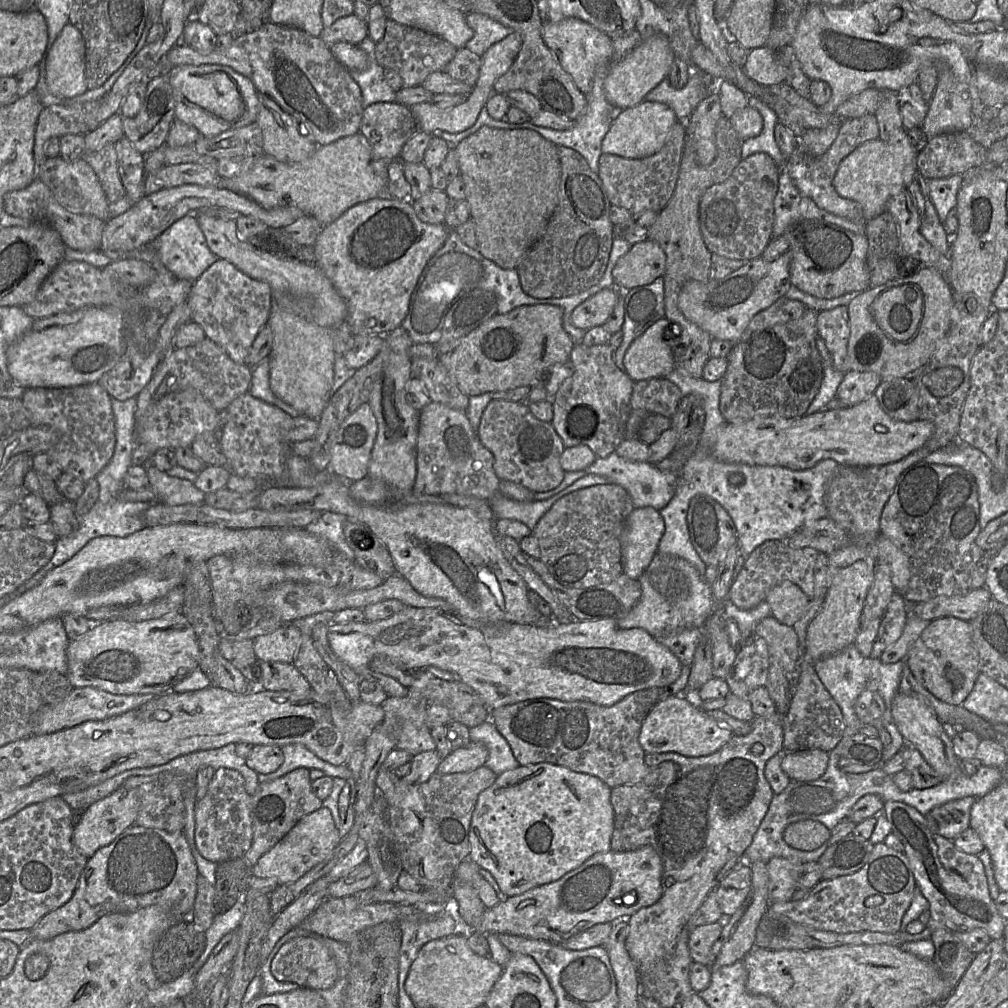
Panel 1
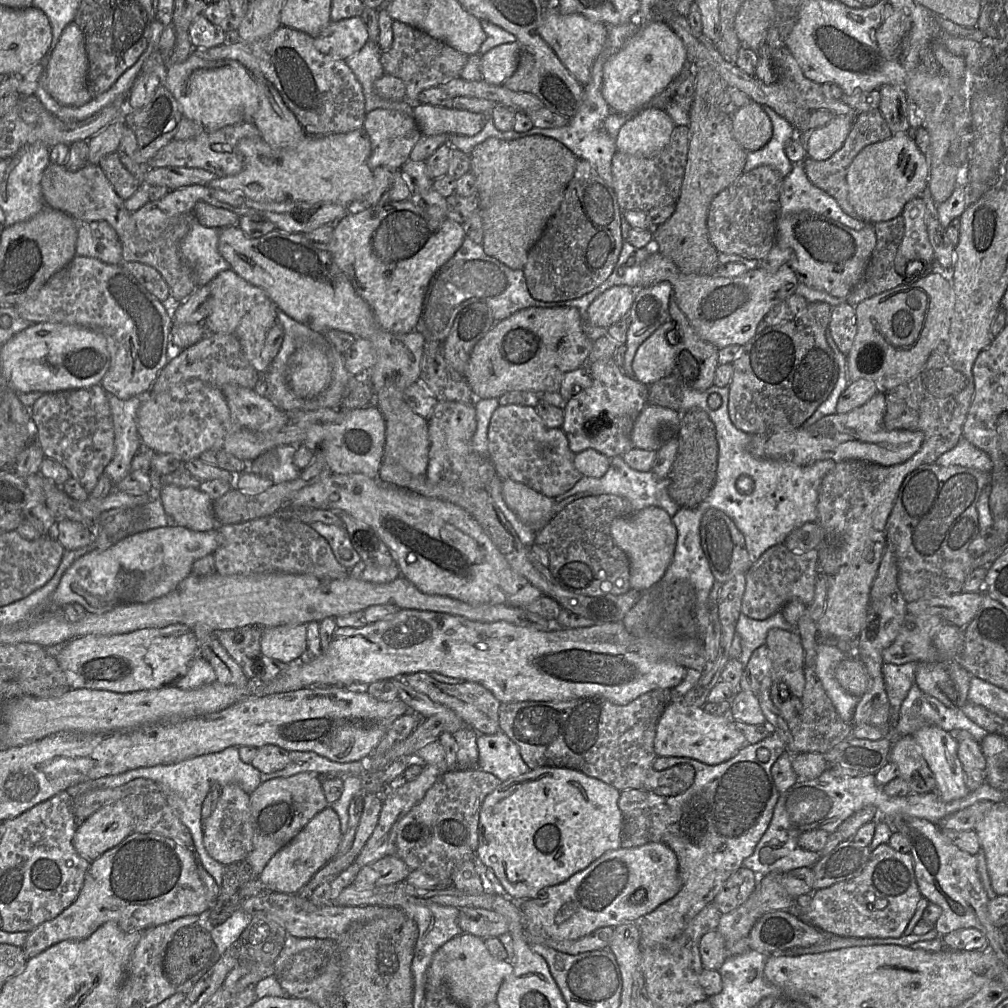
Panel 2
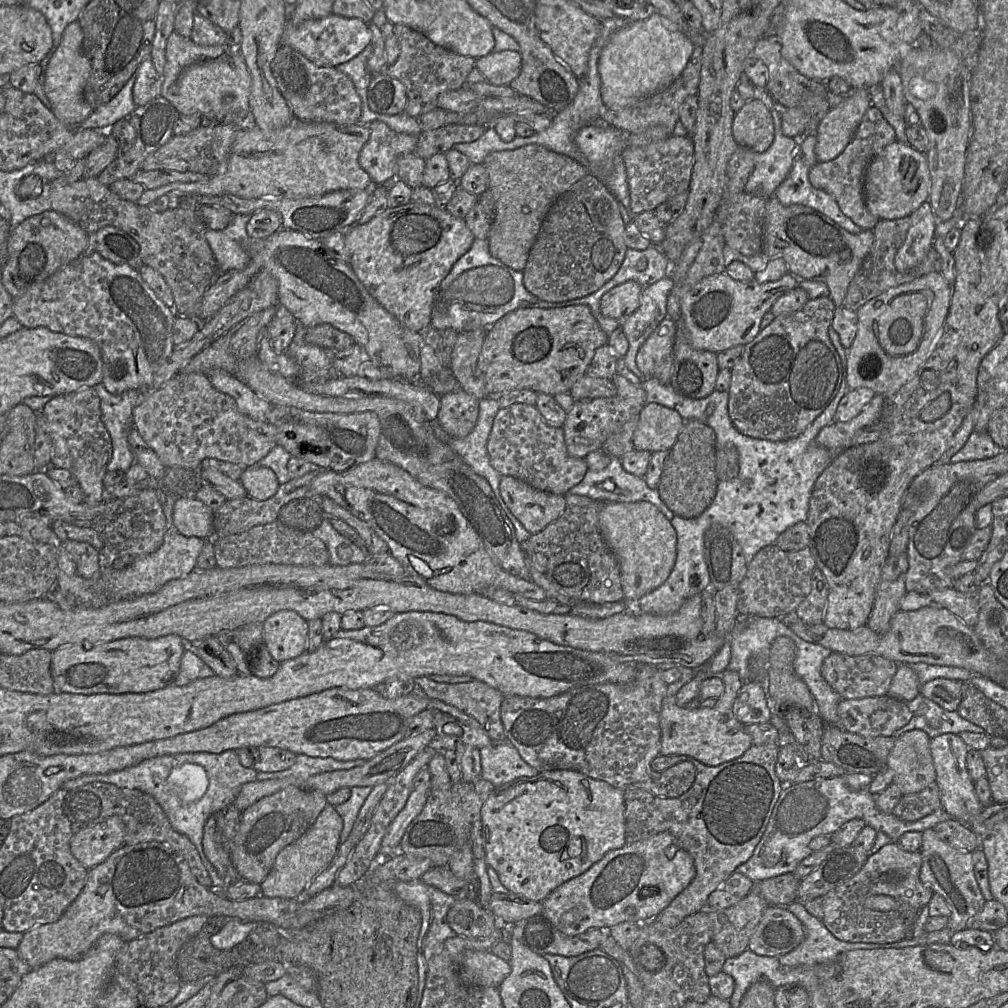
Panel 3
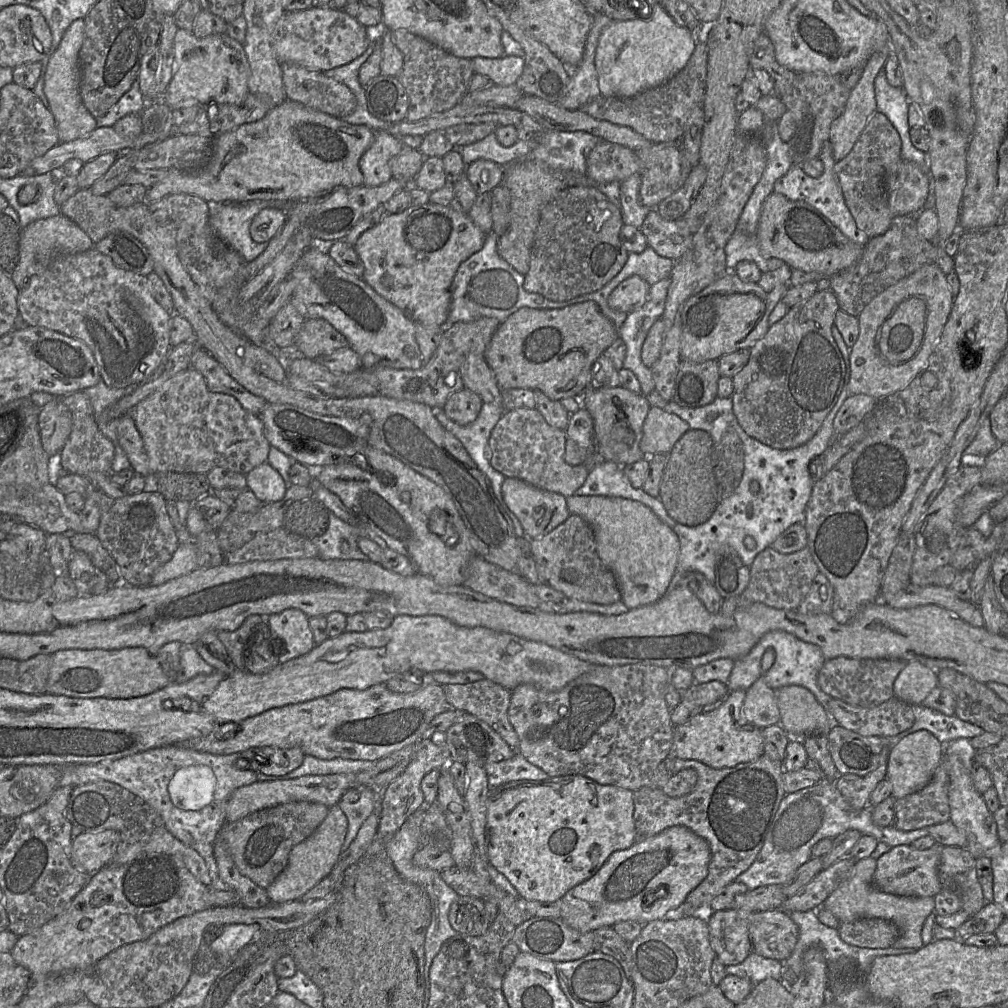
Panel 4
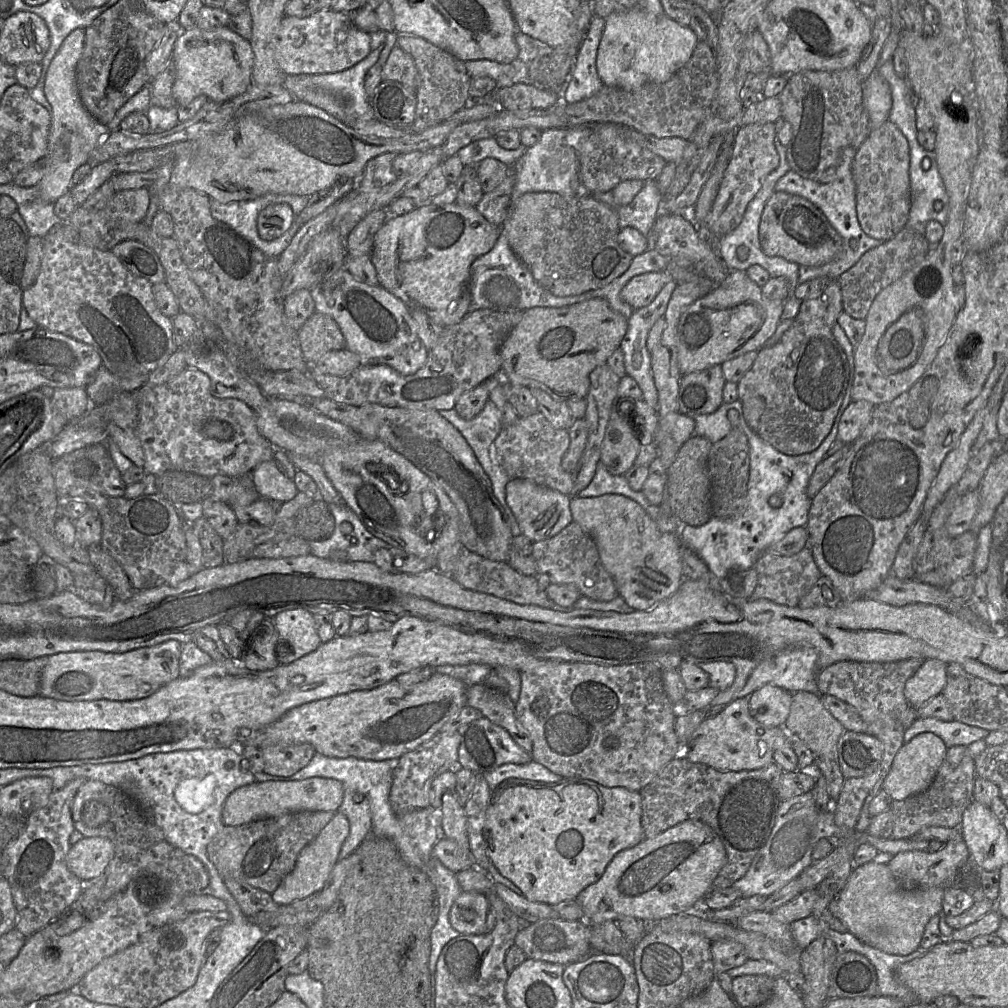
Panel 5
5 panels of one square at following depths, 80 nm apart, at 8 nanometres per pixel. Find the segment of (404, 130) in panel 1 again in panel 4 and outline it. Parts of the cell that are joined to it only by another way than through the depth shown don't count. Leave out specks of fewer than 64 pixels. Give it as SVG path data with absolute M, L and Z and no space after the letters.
M386 131L375 132L372 144L359 160L363 186L376 187L390 181L393 176L389 162L406 148L398 137Z

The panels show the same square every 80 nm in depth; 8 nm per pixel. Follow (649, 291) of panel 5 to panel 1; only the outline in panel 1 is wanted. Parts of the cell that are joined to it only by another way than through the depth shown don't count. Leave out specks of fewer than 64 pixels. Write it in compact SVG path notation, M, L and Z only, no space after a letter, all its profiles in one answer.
M616 287L599 291L572 311L571 323L582 330L603 326L611 316L618 298L619 291Z

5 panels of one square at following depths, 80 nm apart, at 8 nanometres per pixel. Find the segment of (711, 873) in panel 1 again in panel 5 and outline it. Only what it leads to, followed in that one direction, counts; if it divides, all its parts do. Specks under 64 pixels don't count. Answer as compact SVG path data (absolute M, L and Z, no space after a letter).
M675 757L639 792L641 795L641 825L644 838L652 838L686 820L698 820L708 825L724 845L727 862L713 881L711 893L733 886L745 875L749 866L766 843L774 826L781 803L779 795L782 768L774 762L756 770L719 771L702 763Z

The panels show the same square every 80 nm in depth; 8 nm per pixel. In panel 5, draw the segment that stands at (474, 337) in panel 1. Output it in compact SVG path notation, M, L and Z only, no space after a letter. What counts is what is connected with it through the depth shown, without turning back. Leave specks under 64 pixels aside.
M593 298L565 307L527 309L500 347L500 375L504 381L514 385L540 388L558 401L583 399L590 389L590 374L607 363L613 352L620 348L627 328L628 318L614 311L603 298Z

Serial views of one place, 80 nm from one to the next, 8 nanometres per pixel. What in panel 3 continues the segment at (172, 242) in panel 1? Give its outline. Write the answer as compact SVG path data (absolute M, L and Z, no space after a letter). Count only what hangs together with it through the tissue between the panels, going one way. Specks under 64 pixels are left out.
M236 214L226 228L207 228L205 238L215 257L218 274L246 267L250 257L246 251L251 237L247 233L247 223L251 214Z

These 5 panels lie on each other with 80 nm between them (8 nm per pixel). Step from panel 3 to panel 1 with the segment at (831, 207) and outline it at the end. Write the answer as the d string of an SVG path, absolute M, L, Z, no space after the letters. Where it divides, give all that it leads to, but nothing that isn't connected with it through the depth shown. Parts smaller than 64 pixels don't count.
M788 159L780 170L779 185L774 198L774 224L772 239L782 235L795 222L818 219L835 224L855 234L864 234L865 224L821 209L809 197L802 196L788 172Z

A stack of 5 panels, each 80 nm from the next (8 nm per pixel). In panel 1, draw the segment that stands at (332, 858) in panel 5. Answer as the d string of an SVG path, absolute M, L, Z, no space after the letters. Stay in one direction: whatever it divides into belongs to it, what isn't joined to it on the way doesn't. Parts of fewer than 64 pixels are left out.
M322 806L302 817L277 844L261 856L253 865L253 873L261 878L275 878L279 884L295 882L324 861L341 840L330 809Z

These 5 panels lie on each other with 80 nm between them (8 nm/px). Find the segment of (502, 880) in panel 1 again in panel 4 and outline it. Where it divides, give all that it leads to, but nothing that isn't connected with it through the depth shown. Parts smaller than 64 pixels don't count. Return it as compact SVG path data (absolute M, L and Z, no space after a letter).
M580 774L546 780L514 780L489 788L484 829L489 864L503 874L527 900L555 902L574 886L592 877L615 851L636 841L631 790L603 785Z

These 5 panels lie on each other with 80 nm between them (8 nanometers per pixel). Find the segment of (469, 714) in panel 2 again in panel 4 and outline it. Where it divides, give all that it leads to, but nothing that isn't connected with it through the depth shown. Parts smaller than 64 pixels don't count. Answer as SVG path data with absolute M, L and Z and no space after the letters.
M488 680L442 685L450 709L459 709L479 718L519 752L518 735L508 719L511 691Z

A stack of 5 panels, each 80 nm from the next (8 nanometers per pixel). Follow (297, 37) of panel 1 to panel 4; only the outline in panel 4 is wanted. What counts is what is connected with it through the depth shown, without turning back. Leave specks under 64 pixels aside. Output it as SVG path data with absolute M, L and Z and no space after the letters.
M293 62L281 63L280 67L286 100L338 119L354 111L356 98L343 83Z

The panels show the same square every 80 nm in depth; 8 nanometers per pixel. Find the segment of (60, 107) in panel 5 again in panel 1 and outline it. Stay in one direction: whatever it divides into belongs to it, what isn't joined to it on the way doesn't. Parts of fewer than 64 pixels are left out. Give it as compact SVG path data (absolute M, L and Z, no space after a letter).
M71 23L64 26L49 52L46 82L58 98L73 98L88 90L85 42L81 32Z

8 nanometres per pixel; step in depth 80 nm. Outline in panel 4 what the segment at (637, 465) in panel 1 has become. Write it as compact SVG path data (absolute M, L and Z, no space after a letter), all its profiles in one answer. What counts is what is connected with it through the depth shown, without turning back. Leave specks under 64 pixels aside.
M612 461L592 465L584 484L574 495L621 497L638 501L650 508L668 527L673 529L676 524L659 498L648 495L642 488L634 488L621 465Z

